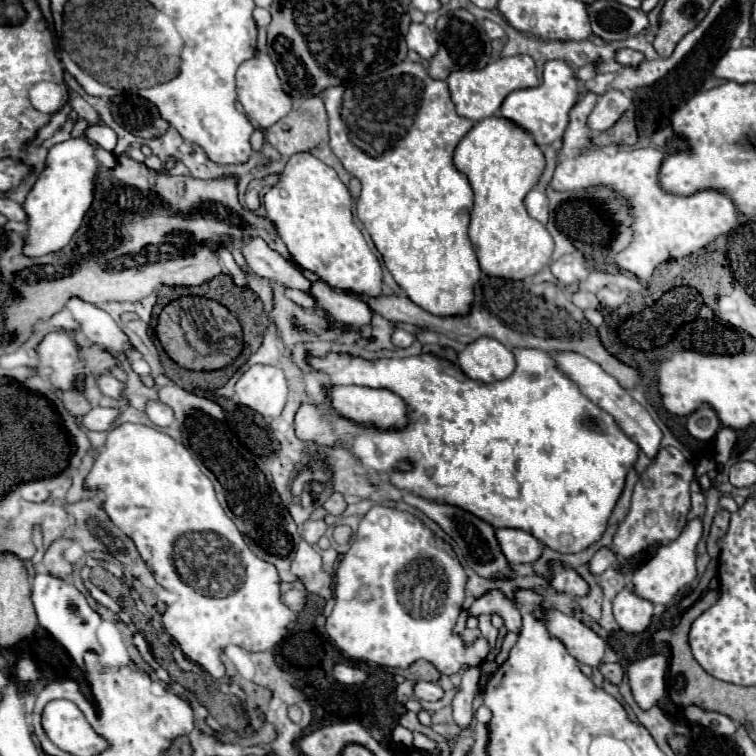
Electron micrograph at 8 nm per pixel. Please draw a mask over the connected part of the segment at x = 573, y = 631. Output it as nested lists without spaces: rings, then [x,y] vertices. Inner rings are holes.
[[[547,610],[547,624],[549,632],[557,636],[567,646],[569,654],[575,656],[581,664],[589,664],[593,668],[601,664],[607,644],[587,624],[559,610]]]

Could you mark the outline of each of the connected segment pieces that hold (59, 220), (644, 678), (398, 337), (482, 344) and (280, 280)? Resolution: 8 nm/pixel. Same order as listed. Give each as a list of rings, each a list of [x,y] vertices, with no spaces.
[[[69,138],[67,142],[61,142],[49,150],[47,168],[41,172],[39,180],[23,202],[23,210],[27,214],[27,234],[23,240],[25,256],[45,256],[69,244],[93,202],[95,170],[97,162],[93,160],[93,146],[83,138]]]
[[[649,656],[645,660],[629,664],[629,684],[635,696],[635,702],[647,710],[657,704],[665,694],[665,656]]]
[[[395,330],[395,332],[393,332],[393,344],[399,346],[399,348],[411,346],[413,340],[415,340],[415,336],[409,334],[409,332],[405,332],[405,330]]]
[[[489,336],[477,338],[475,342],[467,344],[459,352],[457,362],[461,370],[477,382],[503,380],[515,370],[513,352]]]
[[[251,238],[241,244],[241,250],[253,268],[255,274],[259,274],[265,280],[273,280],[275,284],[281,284],[285,288],[295,288],[307,292],[311,288],[311,282],[295,268],[291,266],[283,256],[279,256],[275,250],[271,250],[261,238]]]

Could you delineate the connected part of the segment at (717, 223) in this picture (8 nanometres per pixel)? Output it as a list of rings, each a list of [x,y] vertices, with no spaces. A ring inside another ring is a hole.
[[[585,92],[573,106],[551,188],[557,192],[571,192],[577,188],[607,186],[609,190],[625,198],[633,218],[633,238],[623,252],[611,258],[619,268],[635,274],[639,280],[649,280],[653,270],[661,262],[685,258],[693,252],[699,252],[719,234],[727,234],[737,226],[737,208],[727,194],[717,190],[701,190],[691,196],[677,196],[659,186],[657,174],[665,158],[663,150],[635,148],[619,150],[615,156],[609,156],[599,146],[595,146],[591,142],[591,132],[587,126],[593,104],[597,104],[597,96],[593,92]]]

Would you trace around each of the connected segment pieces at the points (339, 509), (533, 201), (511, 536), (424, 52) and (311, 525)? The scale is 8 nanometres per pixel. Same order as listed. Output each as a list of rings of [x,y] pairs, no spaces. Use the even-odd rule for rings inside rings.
[[[335,492],[335,494],[325,502],[325,510],[327,510],[329,514],[333,514],[333,516],[341,516],[341,514],[345,512],[345,508],[347,508],[347,502],[345,502],[343,494],[339,494],[339,492]]]
[[[531,190],[525,198],[525,204],[527,204],[527,212],[539,220],[539,222],[547,222],[547,210],[549,210],[549,198],[545,196],[545,192],[539,192],[539,190]]]
[[[497,528],[497,540],[501,544],[501,552],[511,564],[531,564],[541,554],[541,544],[535,536],[517,528]]]
[[[411,24],[405,36],[405,42],[409,50],[415,50],[423,60],[431,60],[439,48],[433,32],[425,24]]]
[[[307,520],[303,524],[303,538],[309,544],[317,544],[319,538],[325,534],[325,530],[327,530],[327,524],[323,520]]]

